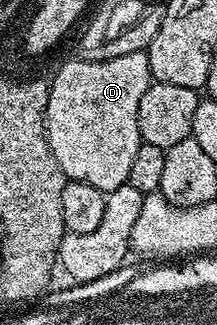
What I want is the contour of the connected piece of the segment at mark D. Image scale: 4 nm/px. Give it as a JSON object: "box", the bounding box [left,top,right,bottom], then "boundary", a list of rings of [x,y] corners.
{"box":[46,54,153,195],"boundary":[[[148,54],[121,55],[109,61],[71,60],[50,77],[46,118],[50,151],[58,159],[58,167],[62,167],[67,180],[90,183],[90,187],[98,187],[107,195],[128,184],[130,166],[141,143],[138,103],[142,103],[142,95],[146,95],[153,82]]]}

